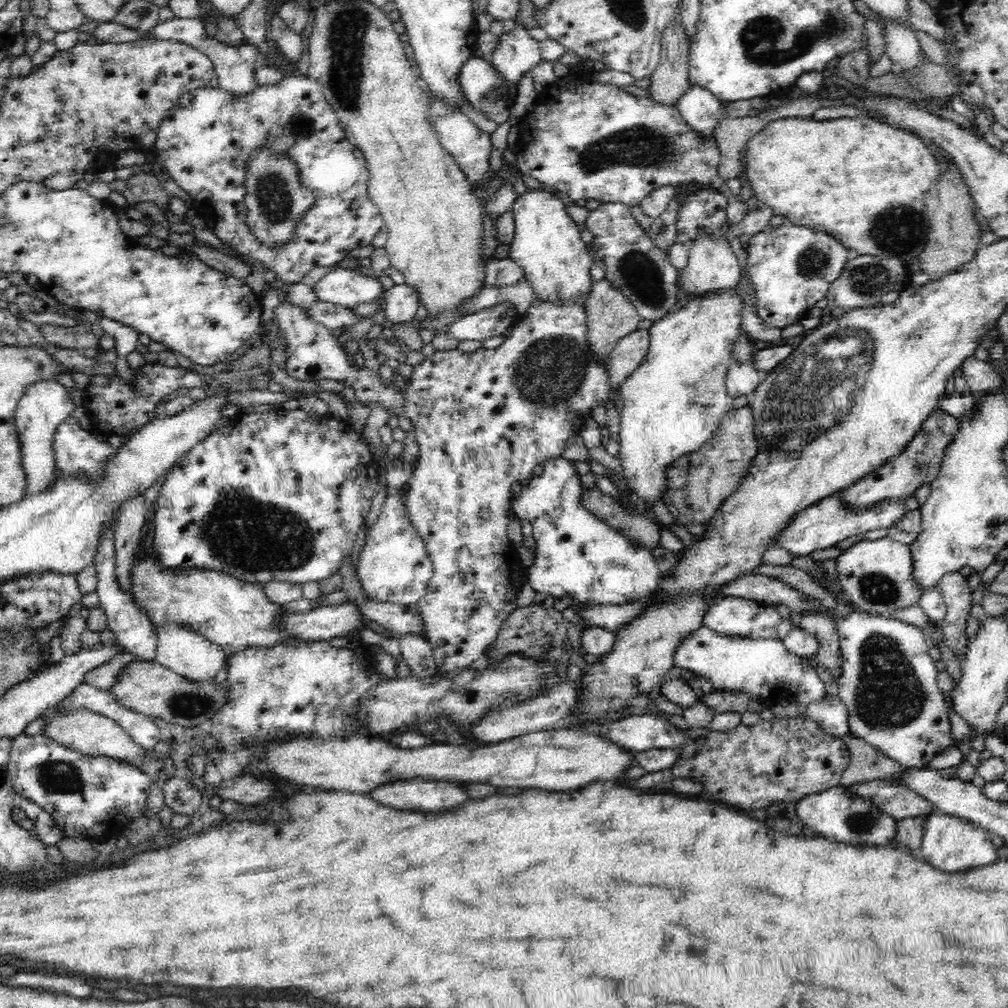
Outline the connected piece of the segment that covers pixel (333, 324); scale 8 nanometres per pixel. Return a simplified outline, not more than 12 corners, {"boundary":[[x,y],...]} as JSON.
{"boundary":[[316,302],[305,309],[314,323],[334,331],[362,318],[352,309]]}

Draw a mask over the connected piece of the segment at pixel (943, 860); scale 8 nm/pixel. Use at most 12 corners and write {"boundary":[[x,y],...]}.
{"boundary":[[935,812],[917,856],[941,871],[996,862],[988,831]]}

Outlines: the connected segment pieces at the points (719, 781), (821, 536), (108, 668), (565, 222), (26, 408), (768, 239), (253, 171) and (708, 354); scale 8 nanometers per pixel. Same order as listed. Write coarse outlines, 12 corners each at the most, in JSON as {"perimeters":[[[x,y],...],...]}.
{"perimeters":[[[806,716],[694,733],[630,788],[700,782],[750,814],[841,785],[850,751]],[[839,493],[795,514],[776,544],[796,558],[889,529],[903,501],[851,512]],[[120,653],[82,682],[184,728],[211,720],[227,683]],[[558,195],[512,204],[506,255],[536,301],[584,305],[590,245]],[[58,381],[30,383],[18,399],[26,495],[54,482],[56,427],[77,406]],[[788,222],[749,238],[766,327],[799,323],[853,256]],[[258,154],[245,182],[248,225],[286,243],[315,194],[286,158]],[[741,290],[650,328],[620,386],[624,482],[668,503],[674,460],[732,409]]]}

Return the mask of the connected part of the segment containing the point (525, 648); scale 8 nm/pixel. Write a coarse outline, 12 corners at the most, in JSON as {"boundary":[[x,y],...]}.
{"boundary":[[533,603],[510,612],[485,652],[488,665],[511,654],[564,663],[571,623]]}

